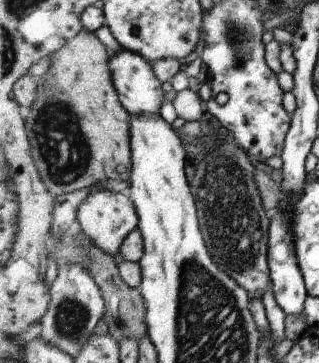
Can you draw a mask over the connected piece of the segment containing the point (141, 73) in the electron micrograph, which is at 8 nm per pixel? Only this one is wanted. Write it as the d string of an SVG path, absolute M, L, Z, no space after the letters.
M121 48L112 61L117 91L135 117L161 115L167 94L153 64L138 53Z

